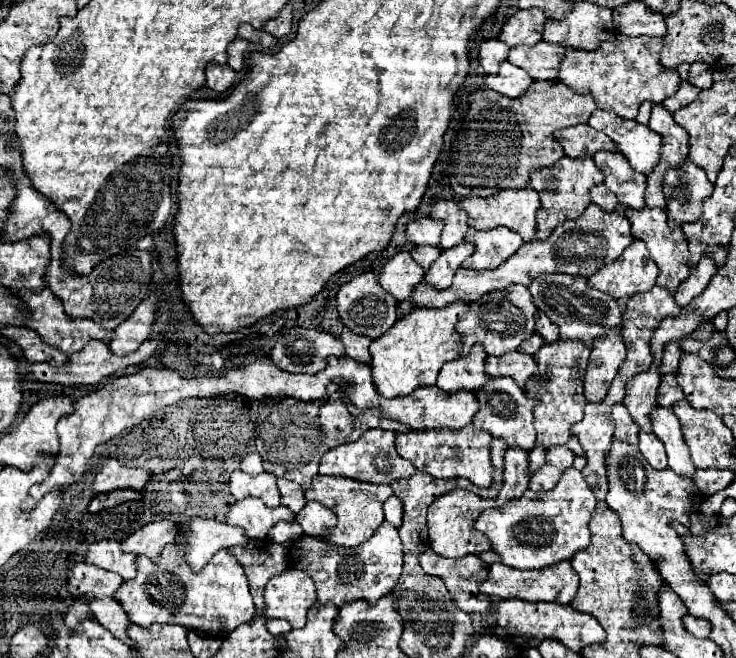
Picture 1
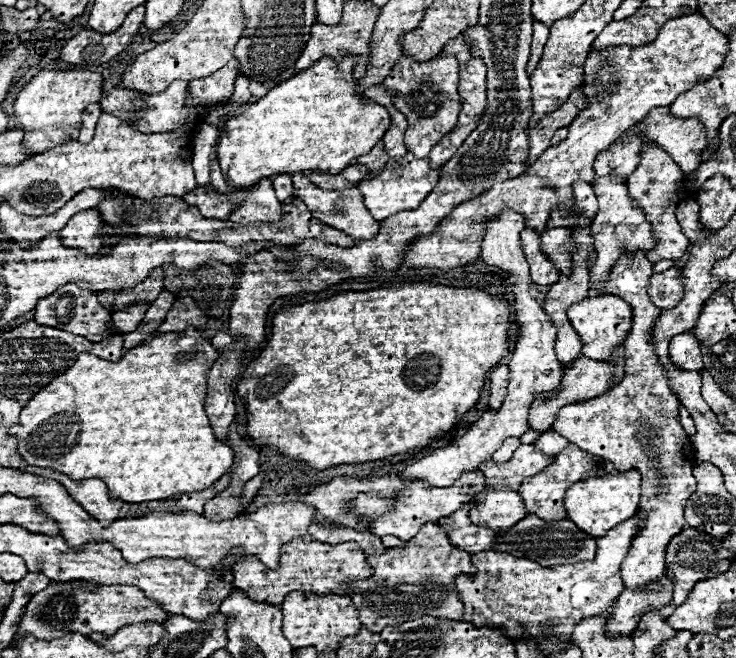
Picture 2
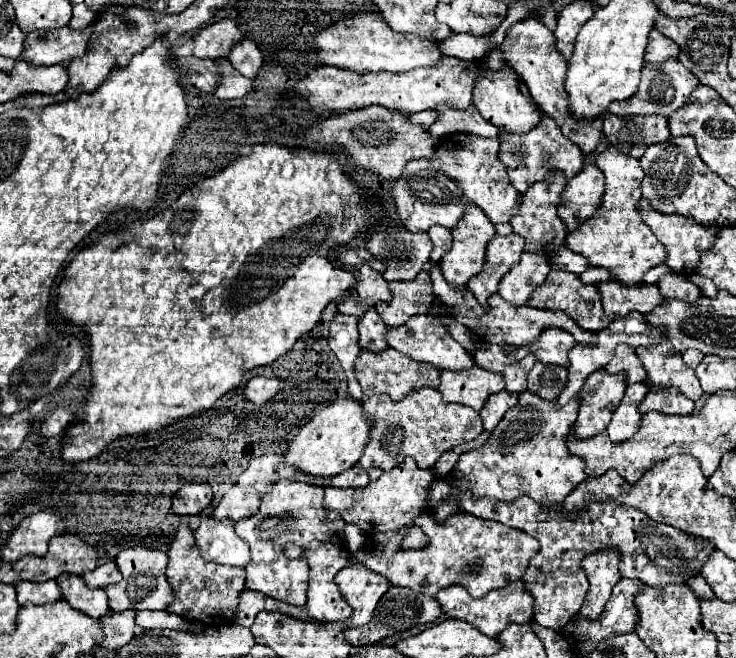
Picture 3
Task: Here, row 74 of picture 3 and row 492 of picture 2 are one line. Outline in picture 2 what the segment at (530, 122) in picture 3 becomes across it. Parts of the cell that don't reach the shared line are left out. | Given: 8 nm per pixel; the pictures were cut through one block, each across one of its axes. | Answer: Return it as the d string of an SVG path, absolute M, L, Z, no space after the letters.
M484 490L470 502L470 520L476 526L504 530L526 516L524 500L514 490Z

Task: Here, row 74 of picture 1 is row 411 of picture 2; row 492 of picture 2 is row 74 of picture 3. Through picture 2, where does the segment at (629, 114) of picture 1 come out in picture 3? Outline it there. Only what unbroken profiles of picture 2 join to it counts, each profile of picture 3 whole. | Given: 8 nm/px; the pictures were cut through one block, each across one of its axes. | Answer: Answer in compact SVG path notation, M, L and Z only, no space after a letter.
M676 58L666 60L662 64L644 64L638 92L630 100L612 102L610 112L620 114L620 116L628 116L628 114L664 114L664 116L670 116L676 108L680 108L688 100L690 92L698 84L700 84L698 78L694 74L690 74Z

